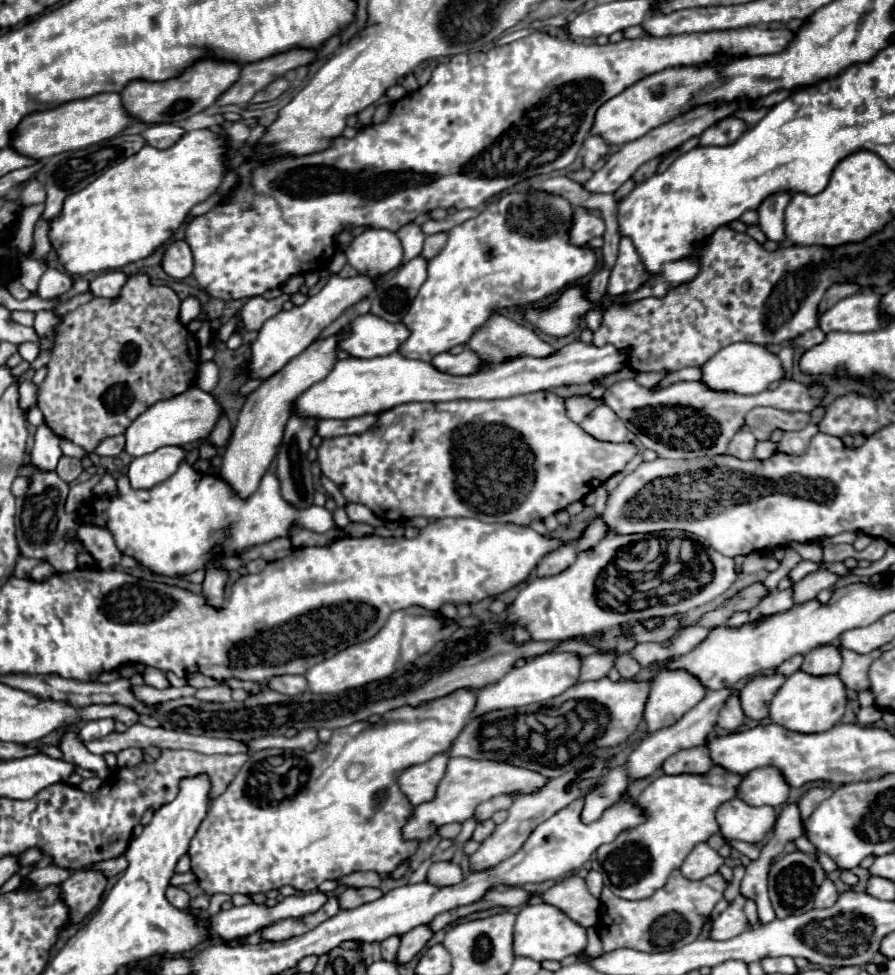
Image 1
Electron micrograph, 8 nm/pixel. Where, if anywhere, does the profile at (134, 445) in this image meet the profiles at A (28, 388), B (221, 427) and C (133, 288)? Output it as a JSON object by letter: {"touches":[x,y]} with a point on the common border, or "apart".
{"A":"apart","B":{"touches":[213,426]},"C":{"touches":[155,403]}}

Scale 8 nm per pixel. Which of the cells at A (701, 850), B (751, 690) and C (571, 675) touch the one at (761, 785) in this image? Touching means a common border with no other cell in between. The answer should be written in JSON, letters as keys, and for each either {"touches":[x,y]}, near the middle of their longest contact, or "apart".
{"A":"apart","B":"apart","C":"apart"}

